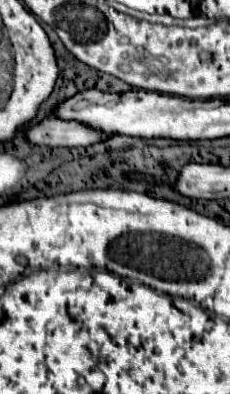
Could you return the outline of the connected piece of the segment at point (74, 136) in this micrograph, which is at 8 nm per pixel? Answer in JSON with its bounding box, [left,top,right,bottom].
[27,118,115,148]

